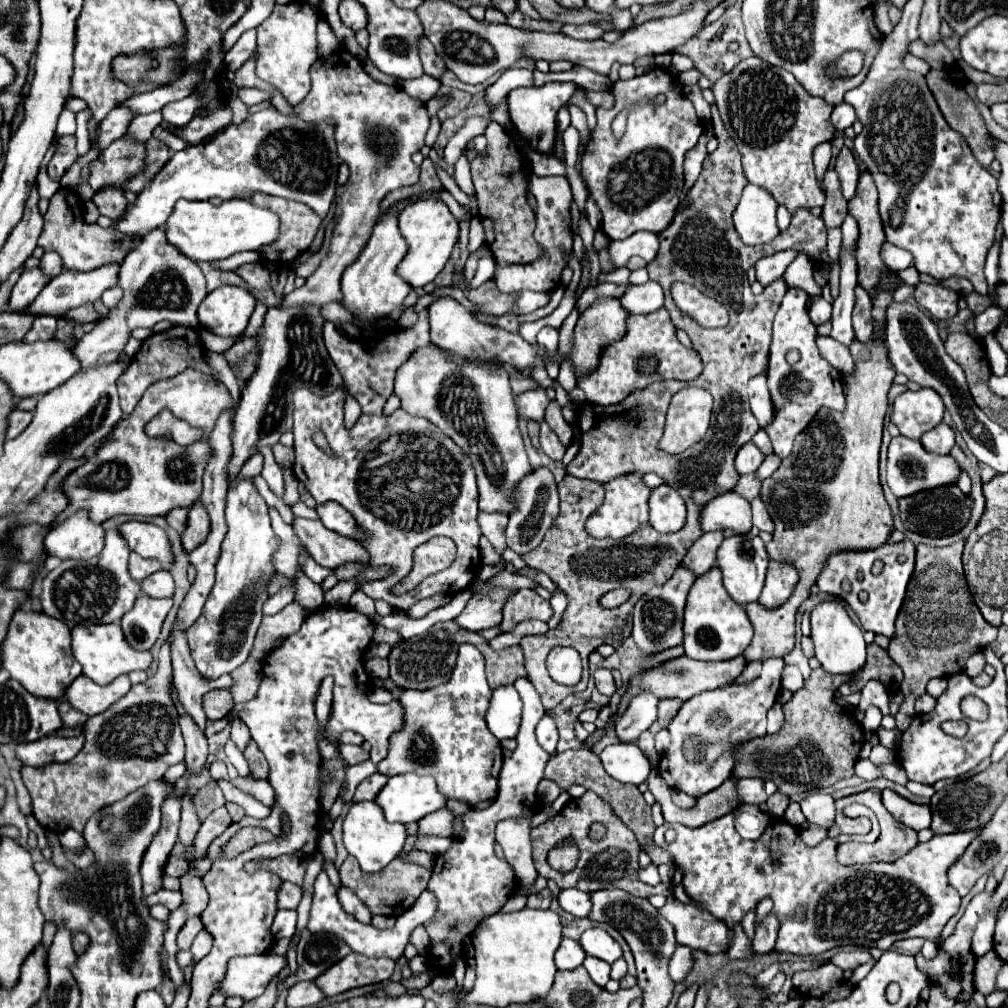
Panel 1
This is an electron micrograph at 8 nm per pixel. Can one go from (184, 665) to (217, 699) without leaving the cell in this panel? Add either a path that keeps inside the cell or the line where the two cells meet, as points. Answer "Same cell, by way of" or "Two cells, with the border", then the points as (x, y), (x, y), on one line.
Two cells, with the border (207, 719), (202, 704), (204, 694), (206, 694), (206, 692), (210, 692), (210, 690), (229, 690)

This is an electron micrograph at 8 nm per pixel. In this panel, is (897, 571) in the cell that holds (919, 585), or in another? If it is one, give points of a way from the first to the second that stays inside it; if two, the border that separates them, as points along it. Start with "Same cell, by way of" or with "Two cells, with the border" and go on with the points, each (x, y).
Two cells, with the border (890, 639), (895, 635), (895, 621), (902, 607), (908, 584), (915, 568), (915, 546)

